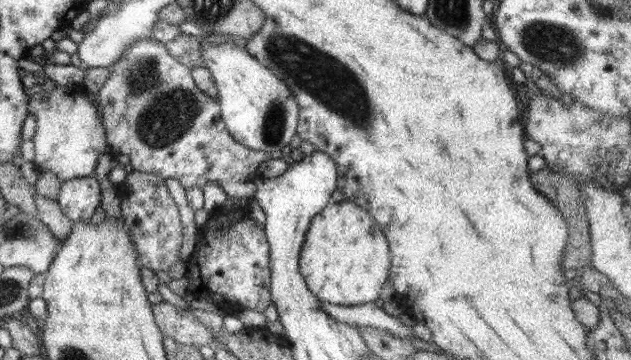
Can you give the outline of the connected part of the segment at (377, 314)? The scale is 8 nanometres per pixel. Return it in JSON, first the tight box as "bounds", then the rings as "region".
{"bounds":[322,302,418,340],"region":[[[322,302],[322,310],[334,320],[346,325],[378,328],[404,340],[418,339],[414,336],[412,328],[402,323],[399,318],[388,315],[383,307],[378,307],[374,302],[350,307]]]}

